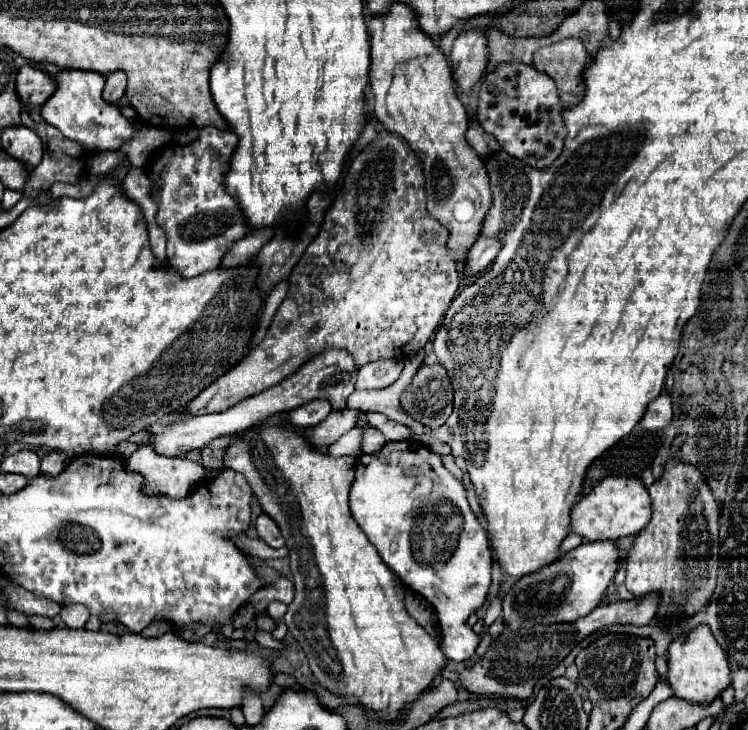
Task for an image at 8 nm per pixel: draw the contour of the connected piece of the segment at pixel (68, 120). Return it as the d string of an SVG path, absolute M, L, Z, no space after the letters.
M63 70L57 80L57 90L43 104L41 116L45 122L61 130L61 134L77 144L81 144L83 152L99 154L105 150L119 150L125 142L129 142L145 124L141 120L129 120L121 114L119 106L107 104L101 96L105 78L95 72L85 70Z

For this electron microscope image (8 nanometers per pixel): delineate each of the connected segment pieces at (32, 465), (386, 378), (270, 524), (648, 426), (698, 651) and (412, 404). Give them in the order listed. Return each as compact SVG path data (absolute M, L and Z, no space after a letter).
M19 450L1 462L1 472L23 474L27 478L33 478L39 474L39 464L41 460L35 450Z
M375 360L375 362L359 368L355 388L357 390L385 388L385 386L393 384L399 378L401 370L403 370L401 360Z
M265 512L259 514L255 528L257 528L257 534L261 536L261 540L267 542L271 548L283 548L285 546L285 540L279 534L279 526L269 516L265 516Z
M663 392L657 400L653 400L639 420L637 428L643 432L661 432L671 424L671 398Z
M701 624L693 628L687 634L677 636L669 644L669 658L667 658L667 682L677 698L689 700L689 702L699 702L699 704L709 704L715 700L723 688L731 684L731 670L727 662L727 654L723 648L719 648L719 642L715 636L711 636L711 630L707 624Z
M423 364L417 370L411 386L403 392L403 408L415 420L419 420L423 426L427 426L431 430L437 430L439 426L445 424L445 420L449 418L449 414L453 410L453 386L451 386L451 380L449 380L449 376L441 364L435 364L435 366Z

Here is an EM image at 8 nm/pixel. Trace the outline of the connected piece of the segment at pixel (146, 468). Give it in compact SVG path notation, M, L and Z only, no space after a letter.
M145 444L127 460L127 470L145 476L147 492L159 492L171 498L187 496L187 492L199 486L207 476L201 464L179 456L159 456L155 448L147 448Z

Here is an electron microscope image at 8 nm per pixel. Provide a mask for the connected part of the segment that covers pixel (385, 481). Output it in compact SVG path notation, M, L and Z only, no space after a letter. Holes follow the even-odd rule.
M401 440L387 442L373 456L359 456L349 508L383 562L437 610L443 654L455 662L469 660L479 636L465 622L485 604L493 558L487 532L471 512L463 484L445 470L441 454L413 440ZM427 482L437 488L419 490L419 484Z

